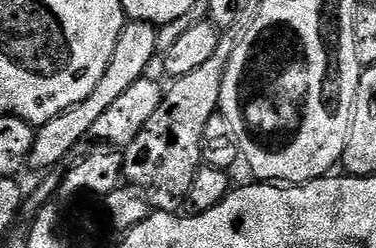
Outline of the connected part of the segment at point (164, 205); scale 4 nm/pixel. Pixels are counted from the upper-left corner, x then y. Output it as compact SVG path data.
M229 32L222 33L219 48L215 48L215 56L206 60L195 72L187 72L187 76L176 79L173 87L164 91L159 108L155 108L155 116L147 120L143 132L131 140L129 146L124 147L125 173L124 181L130 186L137 187L145 199L149 201L150 207L157 212L177 212L186 205L191 184L195 184L195 176L203 165L201 149L203 148L203 132L207 128L207 120L211 120L213 114L218 113L221 104L221 89L223 88L223 76L229 66L233 50L238 44L236 37Z

